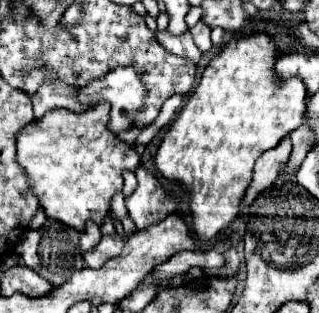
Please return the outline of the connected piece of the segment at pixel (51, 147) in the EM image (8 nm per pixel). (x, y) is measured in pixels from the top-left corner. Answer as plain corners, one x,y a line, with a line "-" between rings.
102,101
82,113
70,113
66,109
50,111
44,119
36,119
34,123
26,125
16,135
16,149
18,149
18,163
24,167
28,175
30,189
38,197
38,203
46,217
56,219
76,231
84,231
86,221
94,221
102,225
104,217
110,211
110,199
114,193
122,191
122,171
134,171
140,165
140,155
132,151
128,143
122,143
114,133
106,129
110,113
110,103

